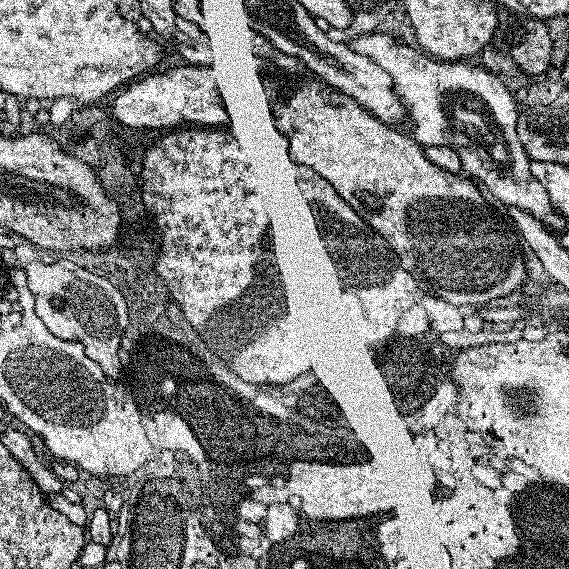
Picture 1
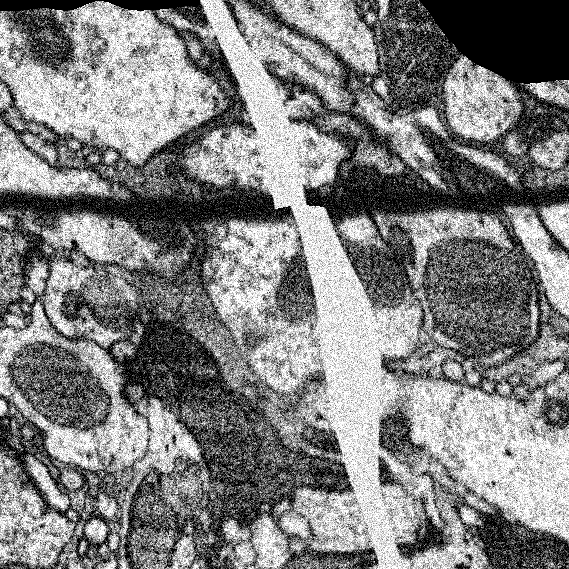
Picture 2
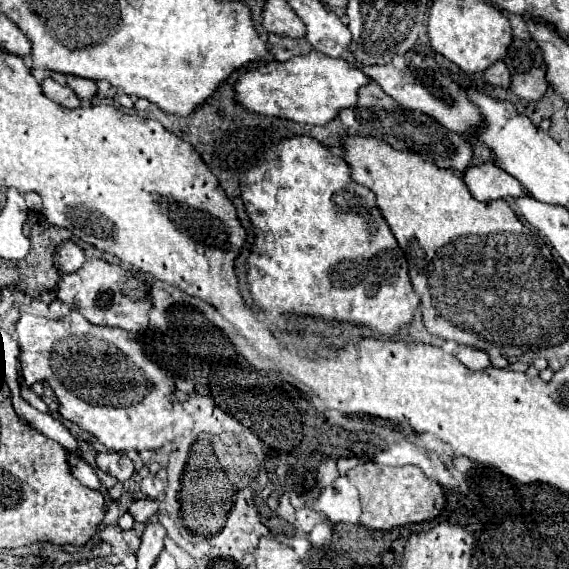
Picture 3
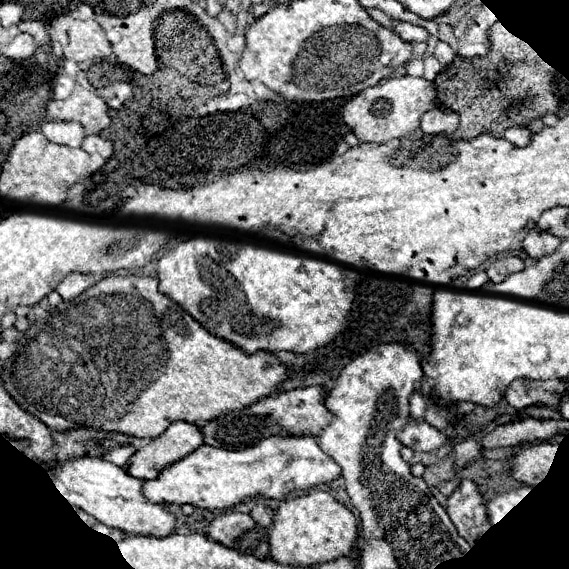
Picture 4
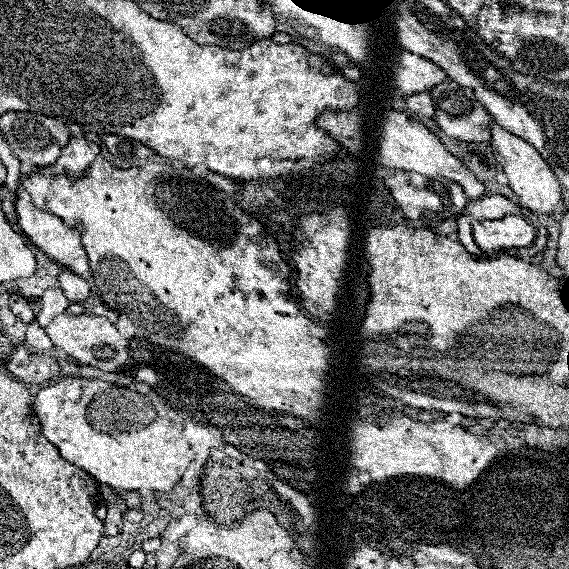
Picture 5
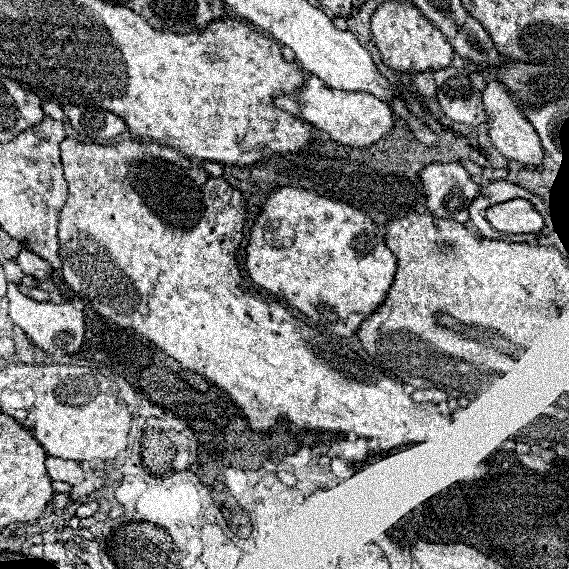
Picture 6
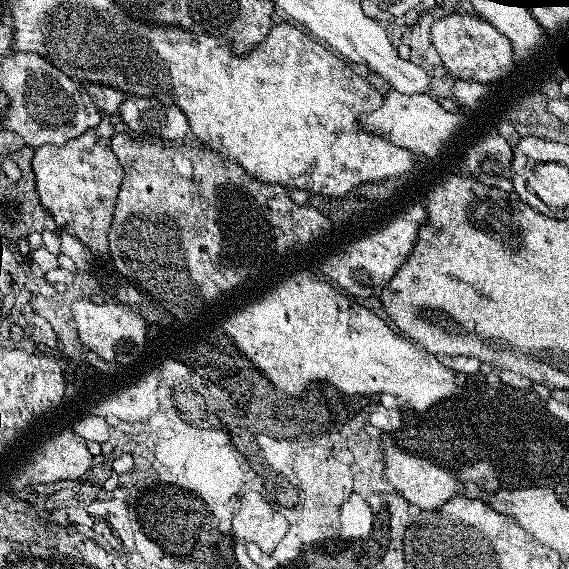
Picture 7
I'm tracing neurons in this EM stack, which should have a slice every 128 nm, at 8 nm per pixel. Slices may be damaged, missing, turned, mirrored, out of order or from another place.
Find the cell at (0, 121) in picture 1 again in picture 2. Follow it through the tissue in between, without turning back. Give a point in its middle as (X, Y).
(40, 147)

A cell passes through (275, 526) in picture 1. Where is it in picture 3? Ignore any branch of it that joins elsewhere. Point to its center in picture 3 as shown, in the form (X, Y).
(321, 535)

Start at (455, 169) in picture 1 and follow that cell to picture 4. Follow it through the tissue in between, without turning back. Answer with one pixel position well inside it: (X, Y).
(176, 440)

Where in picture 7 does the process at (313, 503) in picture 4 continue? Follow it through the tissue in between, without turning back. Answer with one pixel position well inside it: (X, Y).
(473, 50)

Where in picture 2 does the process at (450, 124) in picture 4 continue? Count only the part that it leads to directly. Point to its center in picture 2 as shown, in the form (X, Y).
(39, 270)

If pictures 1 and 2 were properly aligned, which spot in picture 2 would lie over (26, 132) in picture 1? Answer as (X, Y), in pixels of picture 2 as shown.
(67, 174)

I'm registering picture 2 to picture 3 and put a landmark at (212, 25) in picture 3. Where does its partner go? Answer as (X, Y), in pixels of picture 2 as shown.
(198, 82)

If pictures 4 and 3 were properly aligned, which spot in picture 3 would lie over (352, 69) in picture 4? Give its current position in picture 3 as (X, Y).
(99, 352)

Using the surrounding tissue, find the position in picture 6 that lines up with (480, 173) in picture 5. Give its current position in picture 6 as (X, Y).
(481, 155)

